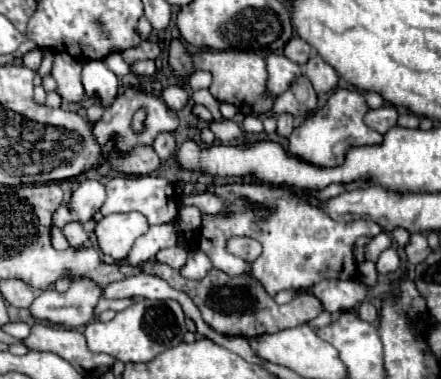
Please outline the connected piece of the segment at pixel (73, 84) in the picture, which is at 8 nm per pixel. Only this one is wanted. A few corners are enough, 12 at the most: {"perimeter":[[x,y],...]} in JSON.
{"perimeter":[[56,54],[52,78],[64,102],[82,102],[82,64]]}

